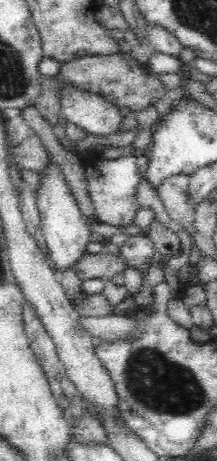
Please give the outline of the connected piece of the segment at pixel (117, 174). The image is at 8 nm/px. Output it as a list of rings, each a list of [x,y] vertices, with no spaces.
[[[125,155],[113,161],[105,159],[105,167],[97,167],[87,163],[85,166],[85,179],[91,201],[95,206],[96,217],[100,222],[109,225],[129,225],[135,214],[141,210],[141,205],[136,200],[136,190],[142,181],[142,175],[137,166],[137,156]]]

